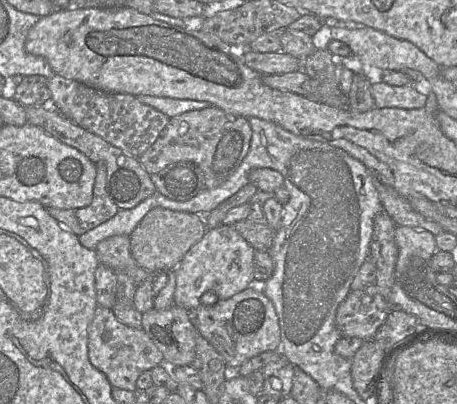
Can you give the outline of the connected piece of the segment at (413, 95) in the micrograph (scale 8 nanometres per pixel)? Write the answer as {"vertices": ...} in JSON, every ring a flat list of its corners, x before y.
{"vertices":[[386,83,371,84,370,93,376,108,422,108,427,96,419,93,412,84,392,86]]}

